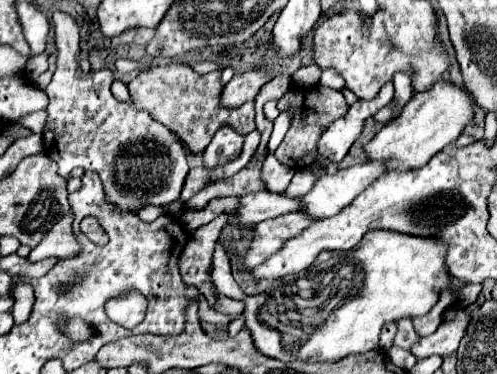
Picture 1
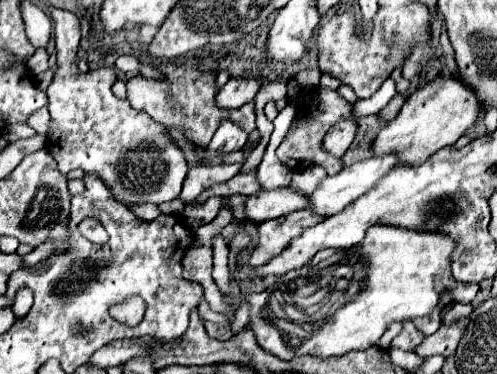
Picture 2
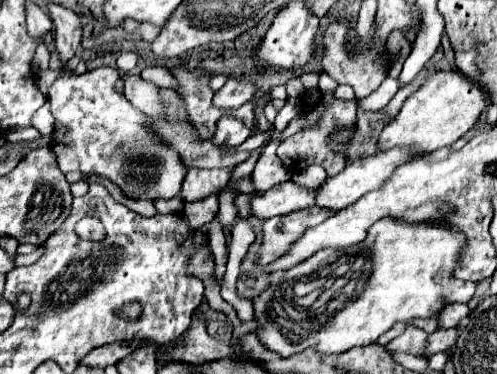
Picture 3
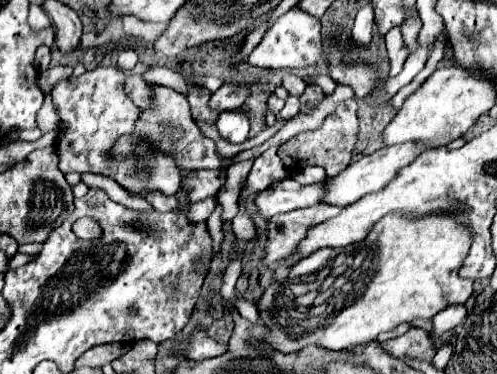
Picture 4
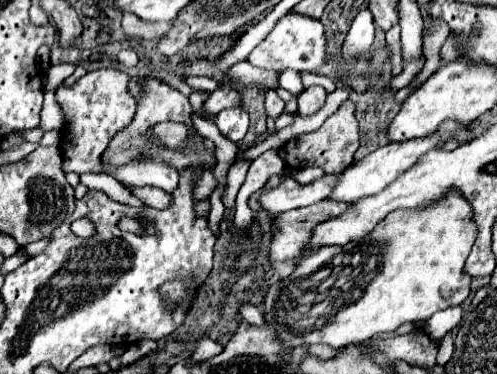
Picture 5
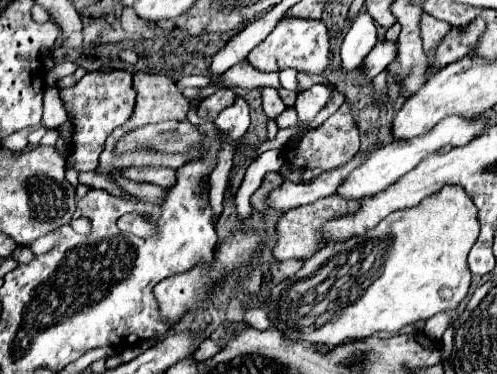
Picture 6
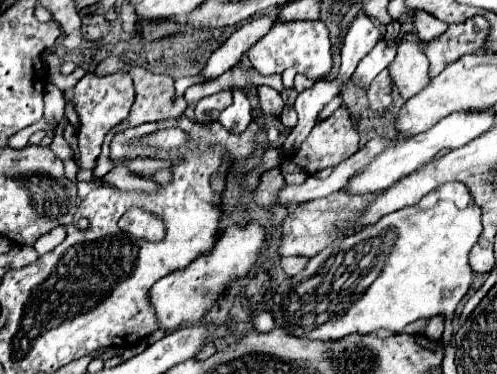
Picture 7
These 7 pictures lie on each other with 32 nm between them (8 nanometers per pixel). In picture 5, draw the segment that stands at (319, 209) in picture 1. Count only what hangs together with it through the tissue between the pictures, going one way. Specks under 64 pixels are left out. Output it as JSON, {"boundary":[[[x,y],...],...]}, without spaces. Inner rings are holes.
{"boundary":[[[448,120],[448,124],[442,124],[440,132],[436,132],[434,136],[428,138],[420,138],[420,140],[408,140],[408,142],[400,142],[400,144],[386,144],[382,148],[378,148],[376,152],[364,156],[362,160],[354,162],[350,168],[346,168],[340,176],[338,182],[332,188],[332,194],[328,196],[334,202],[344,202],[344,204],[354,204],[356,200],[376,194],[380,190],[384,190],[392,180],[396,180],[396,176],[400,172],[404,172],[404,168],[410,168],[424,152],[432,150],[432,148],[440,148],[442,144],[450,142],[450,140],[458,140],[458,142],[468,142],[472,138],[472,130],[470,128],[458,128],[458,124],[454,120]]]}

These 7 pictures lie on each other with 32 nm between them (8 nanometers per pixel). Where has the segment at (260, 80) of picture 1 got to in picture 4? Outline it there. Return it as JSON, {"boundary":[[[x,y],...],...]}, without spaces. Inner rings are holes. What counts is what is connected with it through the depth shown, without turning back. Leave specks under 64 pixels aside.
{"boundary":[[[226,82],[220,90],[212,94],[212,108],[224,112],[224,110],[236,110],[240,108],[246,98],[250,96],[250,88],[246,84],[236,84],[236,82]]]}

